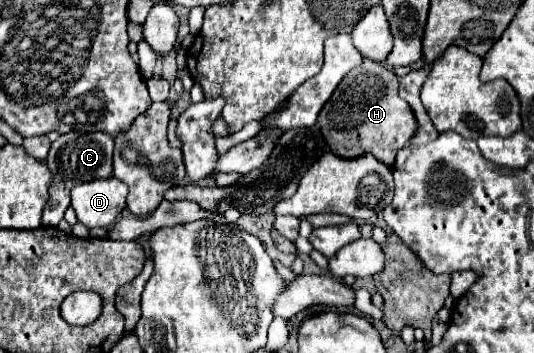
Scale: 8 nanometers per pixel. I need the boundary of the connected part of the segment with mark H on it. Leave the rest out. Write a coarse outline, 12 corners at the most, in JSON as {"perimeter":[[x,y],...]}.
{"perimeter":[[363,59],[319,113],[333,153],[393,165],[417,121]]}

